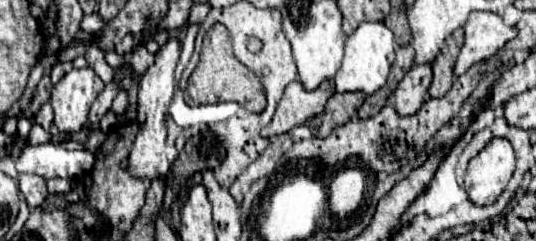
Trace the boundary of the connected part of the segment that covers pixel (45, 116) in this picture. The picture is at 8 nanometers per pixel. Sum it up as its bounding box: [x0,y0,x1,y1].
[35,101,54,129]

